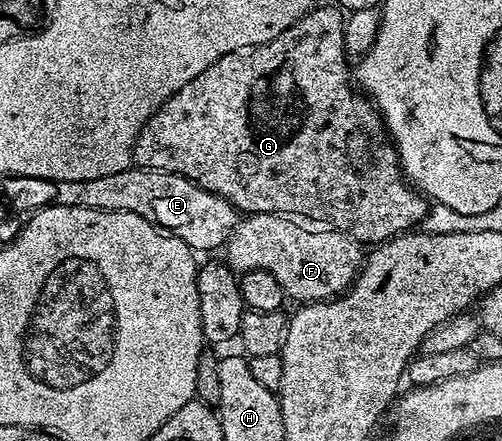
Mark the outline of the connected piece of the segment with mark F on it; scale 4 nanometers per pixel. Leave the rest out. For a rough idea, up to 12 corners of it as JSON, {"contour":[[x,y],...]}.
{"contour":[[282,214],[228,237],[233,270],[270,272],[296,304],[343,294],[361,243]]}

